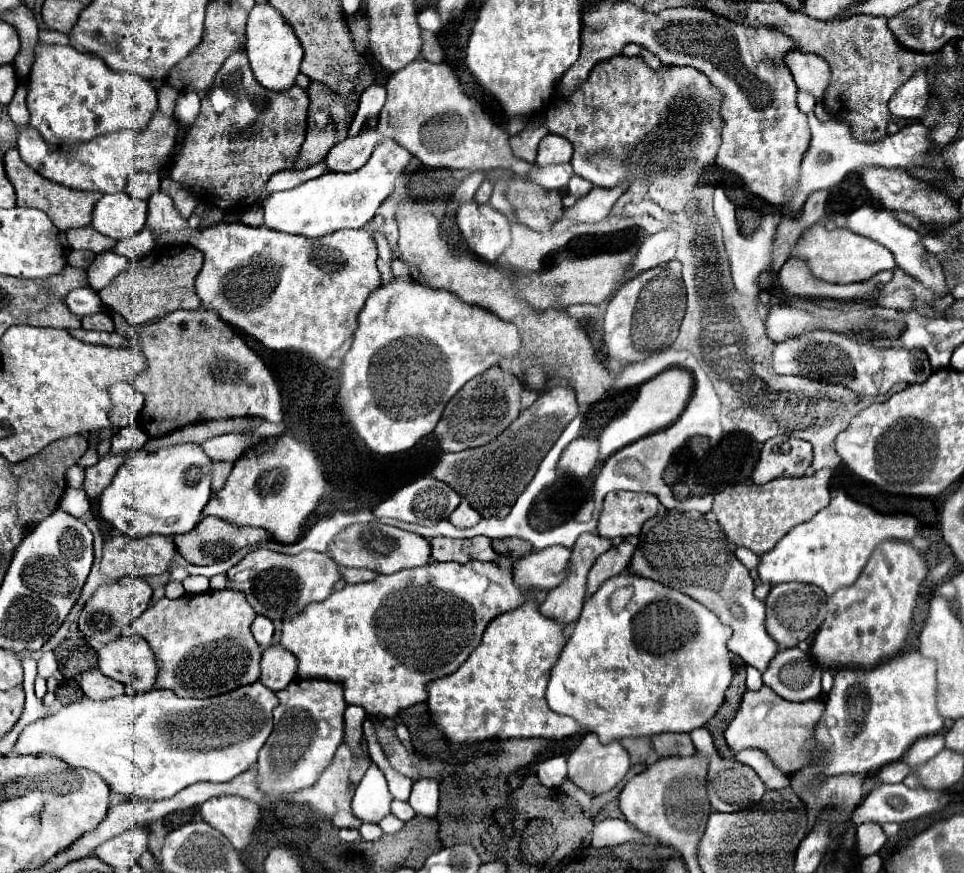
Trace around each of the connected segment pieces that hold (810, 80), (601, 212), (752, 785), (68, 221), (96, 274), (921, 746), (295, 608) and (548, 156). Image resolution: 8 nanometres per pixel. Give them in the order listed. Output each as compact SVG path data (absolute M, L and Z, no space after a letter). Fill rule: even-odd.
M790 51L786 57L786 65L790 67L790 73L800 89L810 91L816 101L820 103L824 99L824 93L830 85L830 67L828 63L814 55L814 53L804 53L804 51Z
M622 183L612 189L602 189L594 187L588 195L578 199L578 203L572 209L564 211L564 219L570 221L580 221L580 223L592 223L592 221L602 221L608 213L610 207L618 201L618 197L628 189L628 183Z
M710 759L708 799L720 813L734 813L758 803L766 787L754 769L732 759Z
M16 147L6 151L6 155L4 155L4 169L6 169L6 175L8 175L14 191L16 191L16 205L18 207L42 209L60 231L68 231L68 229L74 229L74 227L90 225L90 215L92 215L94 203L102 197L102 193L86 193L86 191L66 189L64 185L58 185L58 183L50 183L42 175L34 173L32 167L28 167L20 159Z
M104 251L88 267L88 281L96 291L100 291L114 277L118 277L122 271L126 271L126 267L130 267L130 259L128 257L116 255L112 251Z
M930 735L930 737L922 737L918 739L902 757L902 761L908 767L918 767L924 765L926 761L930 761L934 755L938 755L944 749L944 737L942 735Z
M268 549L250 551L238 565L228 569L230 587L242 591L258 615L268 619L286 619L298 615L308 603L324 601L336 581L340 581L338 565L316 551L302 551L298 555L282 555Z
M546 135L538 145L538 165L552 165L552 163L570 163L572 159L572 145L560 135Z

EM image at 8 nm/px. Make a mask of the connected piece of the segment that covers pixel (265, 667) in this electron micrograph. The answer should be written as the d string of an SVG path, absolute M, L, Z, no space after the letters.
M272 645L262 653L262 675L260 681L272 689L284 689L296 677L296 659L290 651L280 645Z

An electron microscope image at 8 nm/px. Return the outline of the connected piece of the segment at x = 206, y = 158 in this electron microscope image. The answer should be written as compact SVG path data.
M238 51L226 59L218 71L212 90L202 99L202 109L186 133L182 151L176 157L170 177L192 191L194 195L210 207L218 207L226 213L240 213L246 207L260 203L268 179L282 171L294 169L298 151L306 135L306 113L308 113L308 95L302 87L294 85L288 91L270 91L264 89L252 75L248 57Z

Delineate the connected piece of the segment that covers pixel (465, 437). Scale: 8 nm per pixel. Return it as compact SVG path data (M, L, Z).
M492 367L478 375L478 379L470 379L462 391L458 391L450 403L446 405L440 423L436 425L436 437L444 451L464 451L470 447L480 447L498 437L510 421L514 421L520 413L520 393L522 385L514 375L504 373L500 367Z

